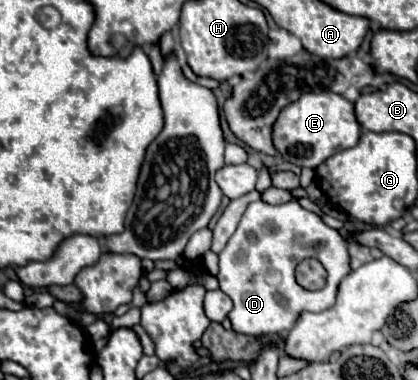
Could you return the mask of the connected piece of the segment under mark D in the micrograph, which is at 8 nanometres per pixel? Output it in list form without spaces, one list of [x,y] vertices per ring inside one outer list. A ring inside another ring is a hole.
[[[262,200],[248,204],[236,232],[228,240],[226,248],[220,252],[220,272],[218,272],[218,282],[220,290],[230,296],[234,302],[232,312],[228,314],[232,322],[232,330],[248,336],[258,336],[258,334],[282,334],[288,332],[300,312],[322,312],[330,308],[336,300],[336,290],[340,280],[350,272],[350,256],[348,256],[348,244],[346,240],[338,234],[338,230],[326,226],[318,214],[304,210],[296,200],[290,200],[286,204],[270,206]],[[304,258],[318,258],[324,268],[328,270],[328,282],[322,290],[318,292],[308,292],[300,288],[294,280],[294,268],[300,260]]]

